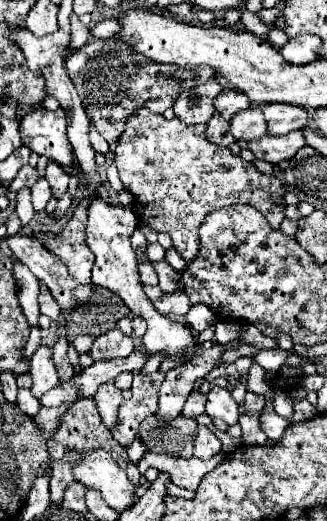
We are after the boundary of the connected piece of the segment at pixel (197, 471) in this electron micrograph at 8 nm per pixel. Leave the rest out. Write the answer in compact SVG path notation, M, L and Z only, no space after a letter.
M147 452L145 458L141 462L137 462L137 468L139 468L141 476L145 474L145 470L149 466L153 466L157 470L167 470L171 474L171 482L175 486L181 486L187 490L197 490L203 476L207 472L211 472L219 462L223 462L223 458L225 458L223 452L215 454L215 458L209 458L209 460L199 460L199 458L185 460L185 458L171 458L171 456Z

